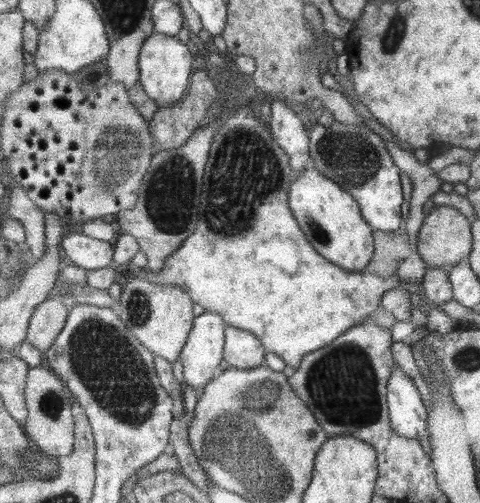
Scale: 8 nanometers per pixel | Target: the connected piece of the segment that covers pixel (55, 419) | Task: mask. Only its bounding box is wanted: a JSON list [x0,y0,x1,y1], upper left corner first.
[26,367,76,457]

